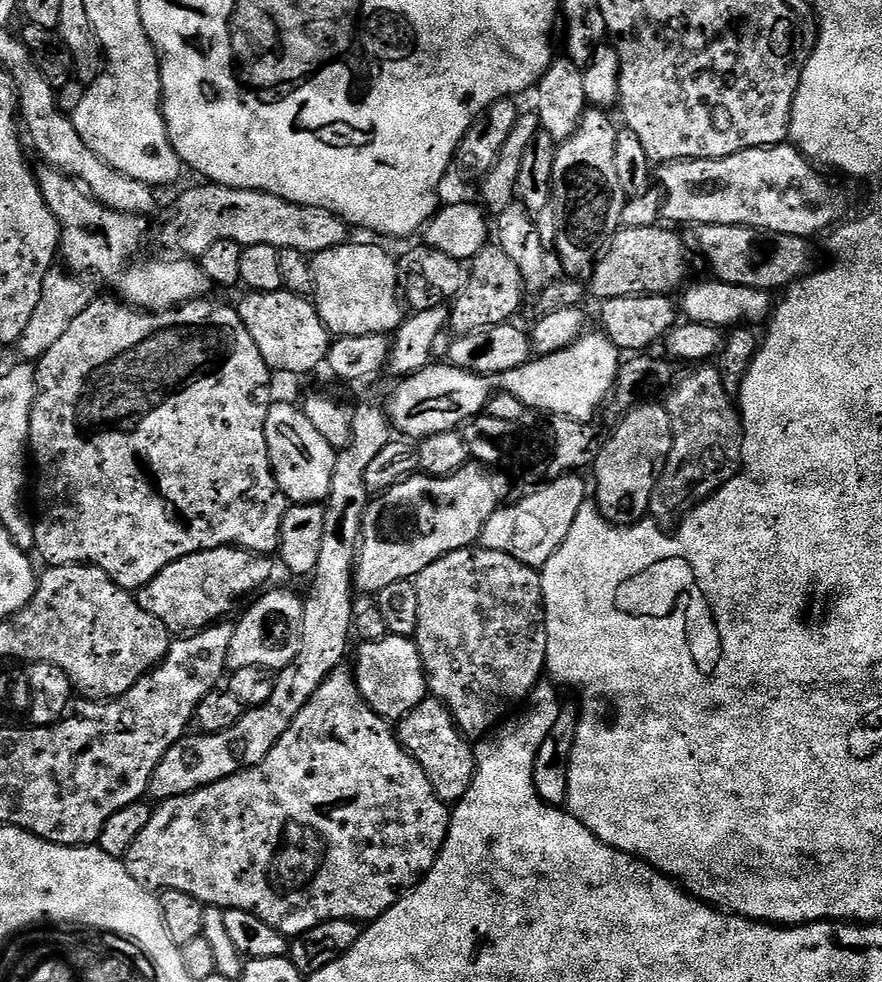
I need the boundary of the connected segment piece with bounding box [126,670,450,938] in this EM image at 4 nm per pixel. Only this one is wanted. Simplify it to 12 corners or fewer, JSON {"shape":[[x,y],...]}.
{"shape":[[325,678],[253,768],[155,805],[149,890],[371,922],[450,808]]}

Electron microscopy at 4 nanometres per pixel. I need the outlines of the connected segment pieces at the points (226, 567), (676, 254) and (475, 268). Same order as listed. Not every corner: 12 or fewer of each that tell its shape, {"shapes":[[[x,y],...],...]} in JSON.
{"shapes":[[[235,546],[170,562],[135,597],[169,633],[213,627],[272,576]],[[621,227],[591,269],[599,301],[685,287],[671,227]],[[499,246],[470,261],[451,331],[509,323],[526,289]]]}

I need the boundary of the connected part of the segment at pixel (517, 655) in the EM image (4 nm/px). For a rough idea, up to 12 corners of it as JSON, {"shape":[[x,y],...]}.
{"shape":[[447,552],[414,581],[431,695],[479,737],[545,675],[541,573]]}

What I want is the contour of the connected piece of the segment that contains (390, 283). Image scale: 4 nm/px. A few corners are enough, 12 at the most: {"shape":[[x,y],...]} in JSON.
{"shape":[[349,242],[312,260],[333,337],[406,319],[397,257]]}

